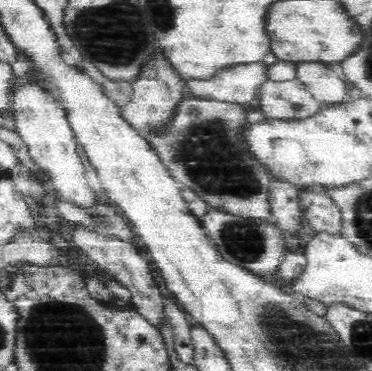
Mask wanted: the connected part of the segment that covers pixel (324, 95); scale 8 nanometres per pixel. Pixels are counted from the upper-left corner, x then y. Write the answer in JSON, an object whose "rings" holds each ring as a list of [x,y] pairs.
{"rings":[[[317,62],[294,64],[295,76],[323,106],[336,104],[347,91],[331,66]]]}

